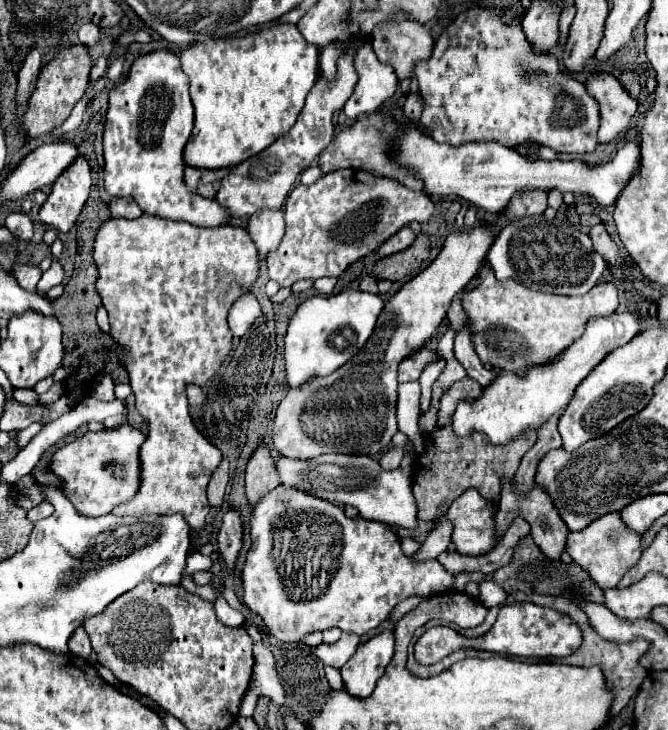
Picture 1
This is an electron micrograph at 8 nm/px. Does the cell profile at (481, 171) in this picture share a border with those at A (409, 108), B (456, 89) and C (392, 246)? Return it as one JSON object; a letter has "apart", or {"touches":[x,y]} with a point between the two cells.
{"A":{"touches":[406,114]},"B":{"touches":[468,141]},"C":"apart"}

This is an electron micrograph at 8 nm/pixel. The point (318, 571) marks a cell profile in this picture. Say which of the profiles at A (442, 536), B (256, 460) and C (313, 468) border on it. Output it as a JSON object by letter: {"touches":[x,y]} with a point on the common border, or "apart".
{"A":{"touches":[423,559]},"B":{"touches":[266,493]},"C":{"touches":[312,493]}}

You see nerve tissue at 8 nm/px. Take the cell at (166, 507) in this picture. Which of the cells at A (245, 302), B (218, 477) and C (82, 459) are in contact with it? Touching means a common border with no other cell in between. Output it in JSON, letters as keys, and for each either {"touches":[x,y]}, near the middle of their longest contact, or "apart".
{"A":{"touches":[228,314]},"B":{"touches":[209,479]},"C":{"touches":[138,476]}}

